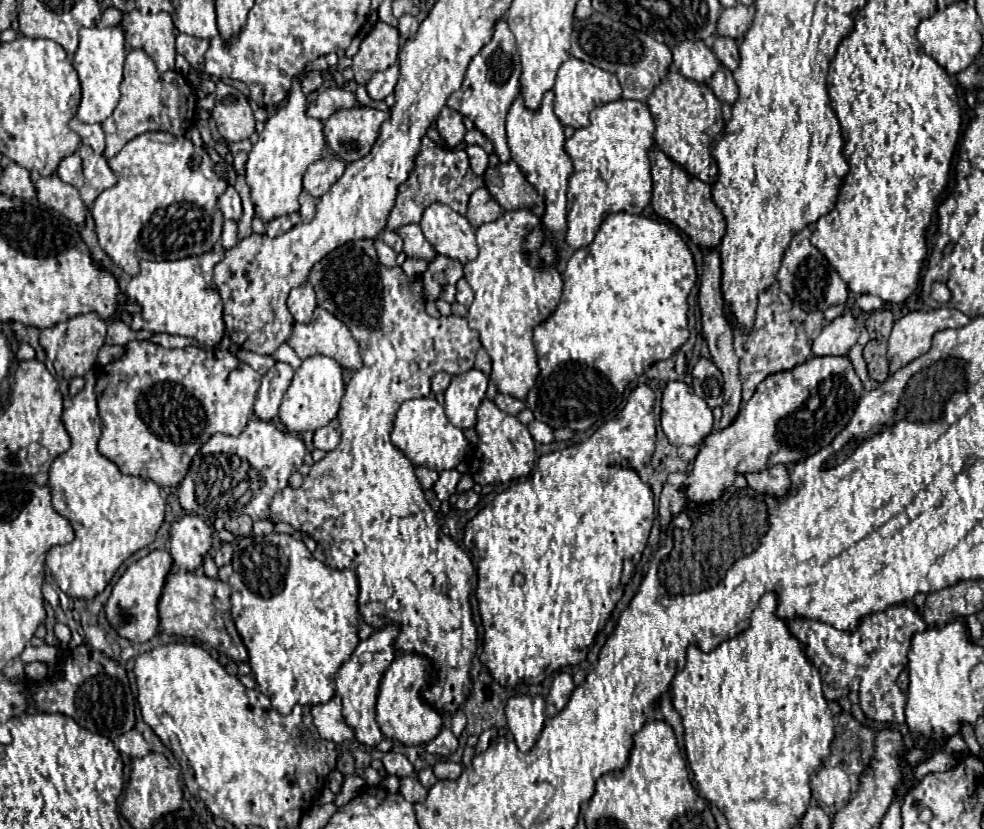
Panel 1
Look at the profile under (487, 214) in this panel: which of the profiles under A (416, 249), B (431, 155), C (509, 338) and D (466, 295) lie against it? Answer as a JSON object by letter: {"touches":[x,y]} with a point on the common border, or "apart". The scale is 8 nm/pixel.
{"A":"apart","B":{"touches":[469,198]},"C":{"touches":[492,221]},"D":"apart"}

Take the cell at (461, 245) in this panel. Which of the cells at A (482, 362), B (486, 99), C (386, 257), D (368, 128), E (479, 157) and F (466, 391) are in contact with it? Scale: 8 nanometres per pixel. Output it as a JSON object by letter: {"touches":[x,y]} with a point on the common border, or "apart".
{"A":"apart","B":"apart","C":"apart","D":"apart","E":"apart","F":"apart"}

